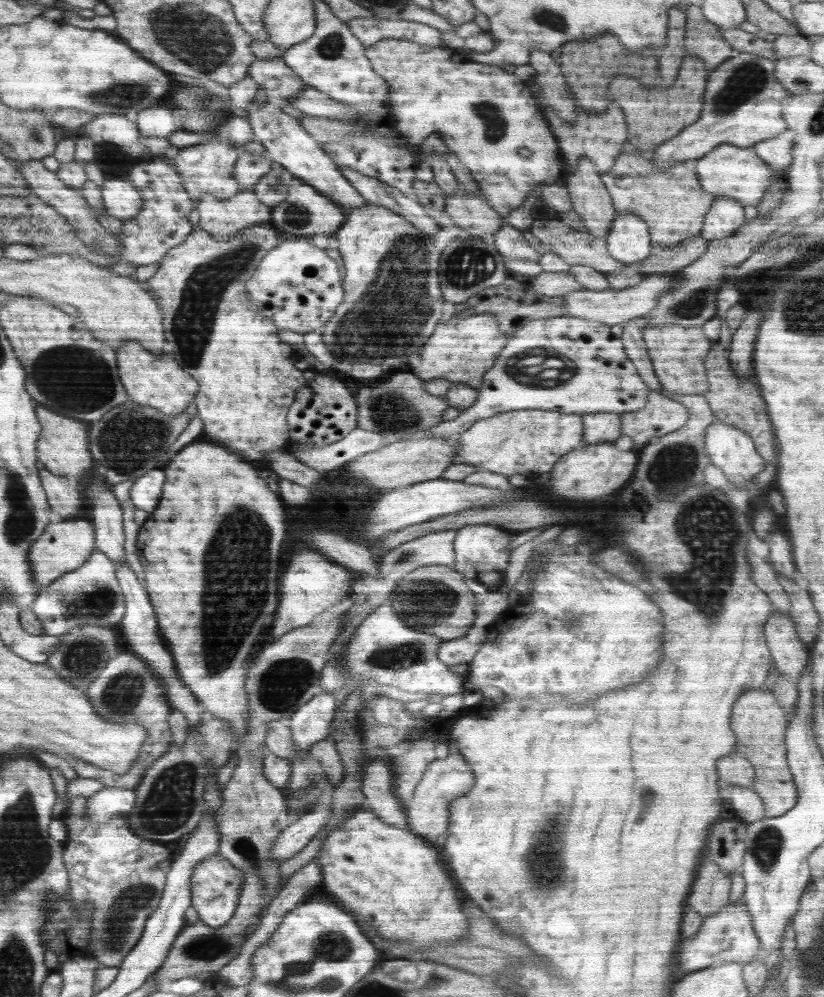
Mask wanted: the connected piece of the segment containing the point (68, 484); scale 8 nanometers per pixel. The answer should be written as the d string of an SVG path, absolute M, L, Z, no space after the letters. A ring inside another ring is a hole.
M46 469L41 470L41 481L45 485L48 504L56 514L60 514L64 520L72 518L80 513L85 505L80 484L66 476L56 476Z

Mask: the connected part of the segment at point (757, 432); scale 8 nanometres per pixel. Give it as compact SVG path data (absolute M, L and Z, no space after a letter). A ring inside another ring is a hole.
M720 343L713 344L704 359L706 374L708 375L708 392L703 396L709 407L716 415L717 420L724 420L747 432L753 440L756 451L768 464L777 458L777 438L774 434L773 423L767 413L766 404L761 396L761 390L757 387L754 378L751 380L740 380L734 374L734 368L730 364L728 356L729 349L725 349Z

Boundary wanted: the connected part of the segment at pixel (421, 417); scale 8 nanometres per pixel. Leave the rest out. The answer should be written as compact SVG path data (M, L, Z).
M396 374L388 378L378 378L378 384L366 384L354 393L357 400L357 426L367 431L388 435L422 437L422 432L442 421L442 413L448 409L445 398L431 396L425 392L424 381L416 374Z

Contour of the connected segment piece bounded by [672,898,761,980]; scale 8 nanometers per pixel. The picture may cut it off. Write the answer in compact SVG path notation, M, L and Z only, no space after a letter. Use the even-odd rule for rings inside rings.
M744 898L739 903L726 904L724 908L718 910L716 914L704 918L706 920L698 934L692 940L684 940L682 948L680 948L680 956L678 956L678 970L674 972L672 980L680 980L684 974L690 974L694 970L706 968L706 966L714 966L718 962L736 962L738 964L746 964L748 960L752 960L752 956L760 955L758 950L758 936L752 928L752 918L746 910Z

